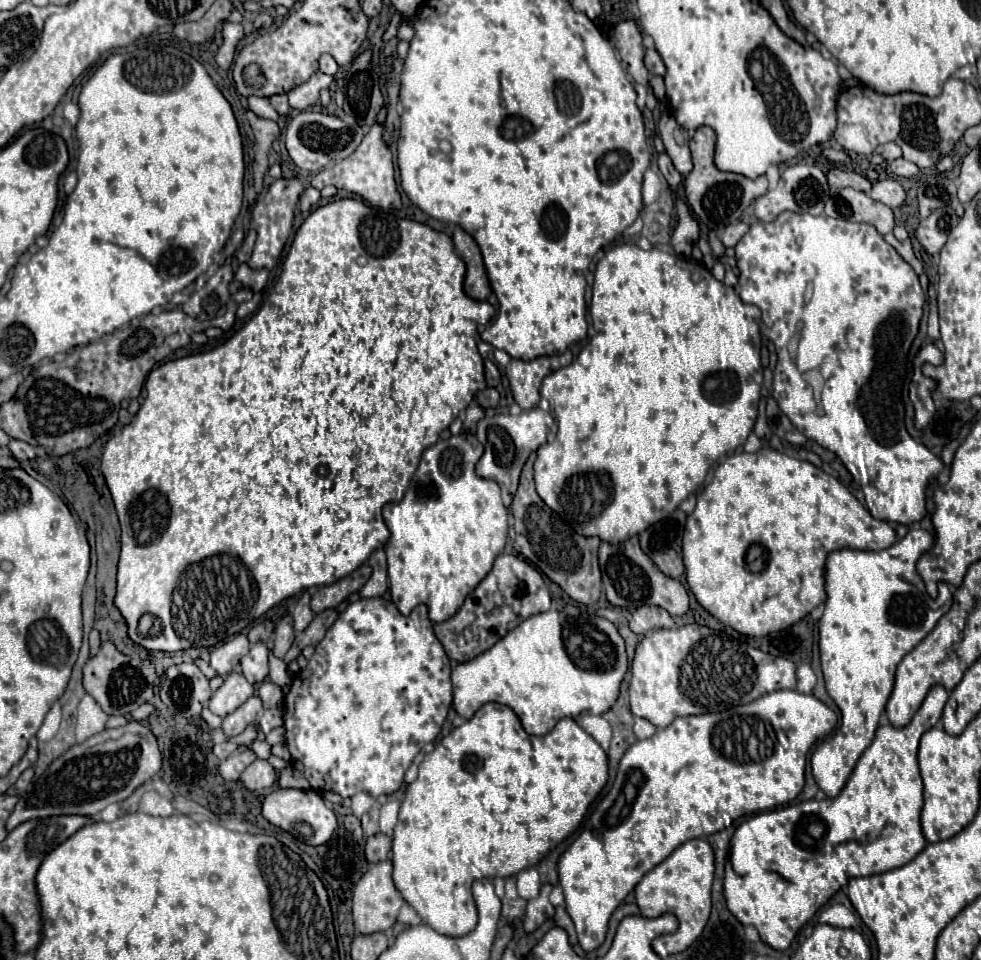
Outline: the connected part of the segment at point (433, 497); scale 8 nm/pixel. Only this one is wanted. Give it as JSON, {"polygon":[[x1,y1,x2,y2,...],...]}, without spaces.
{"polygon":[[469,433,437,441,429,447,399,503,383,509,385,525,389,527,389,543,385,547,389,565,389,591,391,599,403,615,413,607,427,605,433,623,447,621,463,605,465,597,479,585,491,571,495,557,503,551,507,541,507,509,501,503,501,489,495,481,475,475,475,463,483,455,483,445]]}

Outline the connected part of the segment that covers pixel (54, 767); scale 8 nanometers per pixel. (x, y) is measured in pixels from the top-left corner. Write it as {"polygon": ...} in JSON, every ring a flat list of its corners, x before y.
{"polygon":[[129,721,125,727,105,729,57,757,37,779,35,789,29,795,19,797,5,827,11,831,29,819,47,815,95,815,107,805,127,799,159,769,161,753,157,747,157,737,147,725]]}

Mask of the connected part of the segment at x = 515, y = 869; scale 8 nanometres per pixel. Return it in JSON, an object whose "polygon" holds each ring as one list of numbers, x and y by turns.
{"polygon":[[501,703,483,705,469,721,465,721,461,727,455,727,449,735,445,735,435,745,435,749,431,753,425,755,425,759,419,765,417,779,407,787,405,799,403,799,401,809,399,809,399,823,395,825,395,835,393,835,393,881,395,881,395,887,401,891,405,901,419,913,423,923,427,923,429,927,433,927,441,935,463,937,463,935,471,933,475,929,475,925,477,925,477,907,475,907,473,895,471,895,473,881,475,879,495,879,495,877,505,877,507,879,507,877,513,877,517,873,521,873,529,865,539,863,553,847,557,847,563,839,567,839,581,825,589,805,601,793,607,779,609,779,607,753,573,719,565,717,547,735,533,737,533,735,527,735,523,731,517,715,509,707,505,707]]}

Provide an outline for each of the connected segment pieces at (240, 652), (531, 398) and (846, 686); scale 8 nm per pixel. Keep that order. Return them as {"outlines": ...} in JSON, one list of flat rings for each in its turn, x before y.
{"outlines":[[[239,633,231,637,227,643,211,649,211,667,221,677,227,677,233,669,239,667,239,661,247,651,249,651,249,639,245,633]],[[547,356,533,361,521,361,521,359,511,359,507,365,507,379,511,383,513,399,521,409,533,409,539,403,539,387,545,375,551,372,549,359]],[[911,529,905,539,897,541,883,551,855,551,839,549,829,553,825,569,825,615,819,621,819,651,821,651,821,669,825,675,825,685,829,697,841,709,841,727,843,743,825,743,817,755,817,749,811,755,811,767,817,785,825,791,827,797,837,797,845,787,851,771,855,769,859,757,873,743,879,717,885,711,885,705,893,691,895,669,901,659,923,639,927,637,935,623,945,615,945,609,929,609,927,591,923,579,917,573,919,557,933,547,933,535,925,529]]]}

